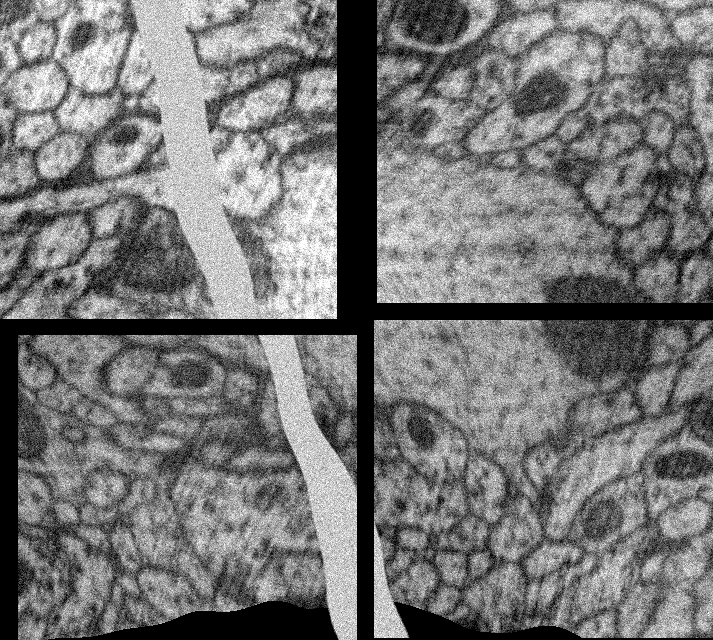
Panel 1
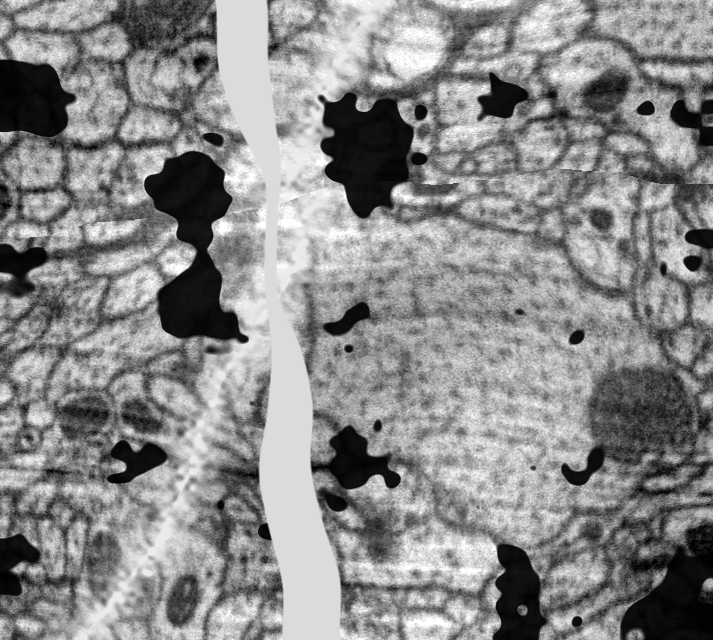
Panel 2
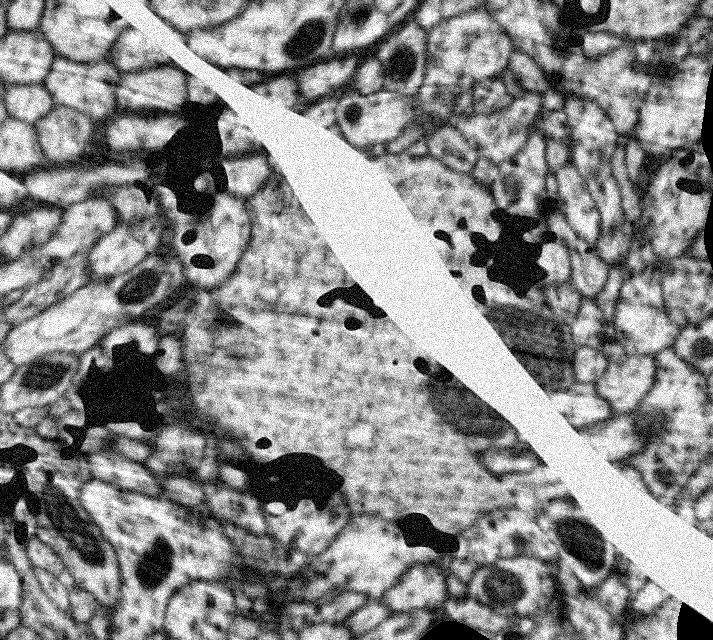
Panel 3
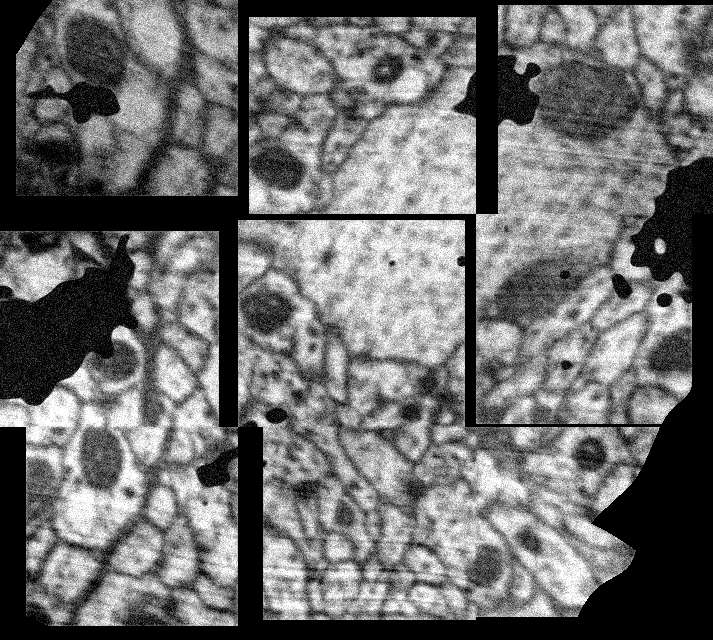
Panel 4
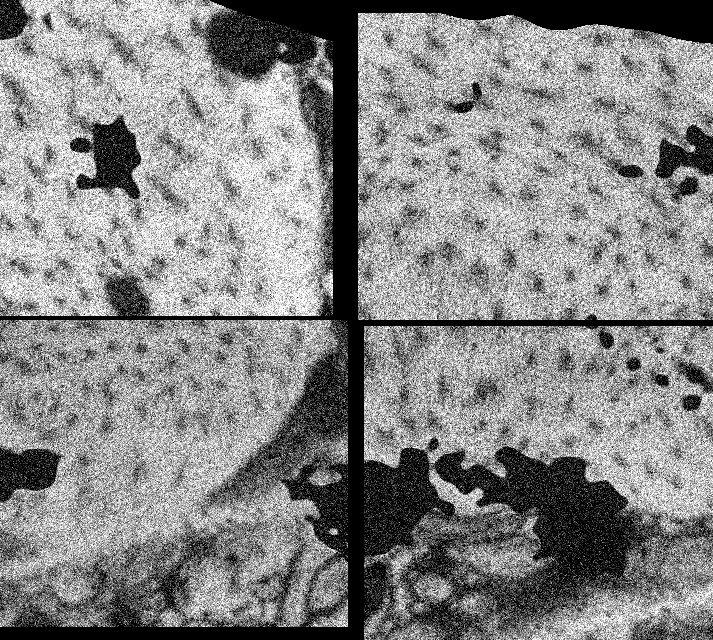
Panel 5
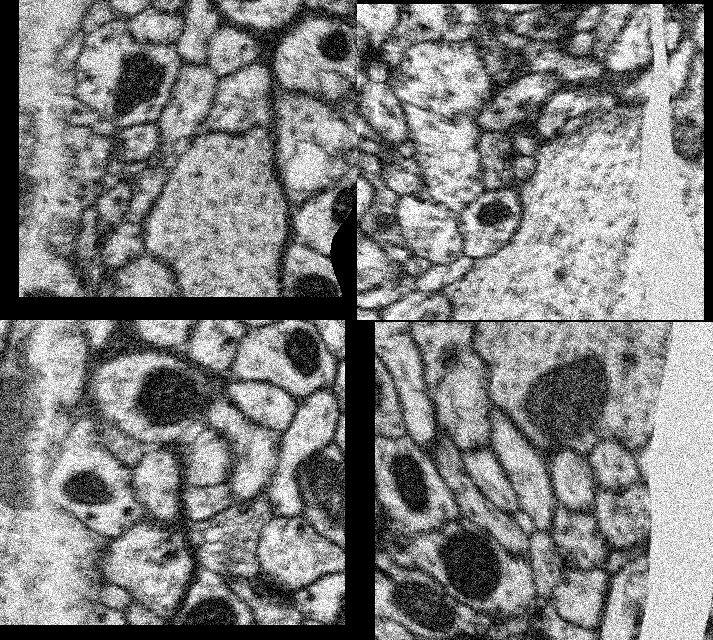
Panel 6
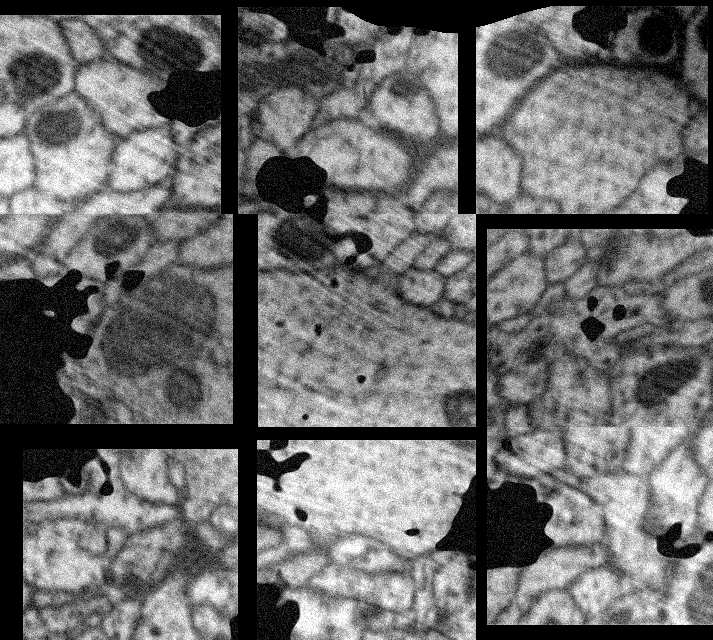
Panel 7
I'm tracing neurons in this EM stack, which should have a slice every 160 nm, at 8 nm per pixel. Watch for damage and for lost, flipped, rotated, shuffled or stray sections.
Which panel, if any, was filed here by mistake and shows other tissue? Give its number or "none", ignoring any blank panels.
5

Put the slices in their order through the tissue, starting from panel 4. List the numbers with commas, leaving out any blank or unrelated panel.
4, 2, 3, 1, 6, 7

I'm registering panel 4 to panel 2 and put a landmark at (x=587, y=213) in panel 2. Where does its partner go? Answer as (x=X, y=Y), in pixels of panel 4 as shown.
(x=375, y=78)

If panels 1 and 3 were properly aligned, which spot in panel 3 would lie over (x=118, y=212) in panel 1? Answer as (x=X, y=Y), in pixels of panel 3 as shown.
(x=121, y=215)

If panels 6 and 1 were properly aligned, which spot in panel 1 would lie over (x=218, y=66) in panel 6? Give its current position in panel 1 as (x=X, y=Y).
(x=538, y=17)

